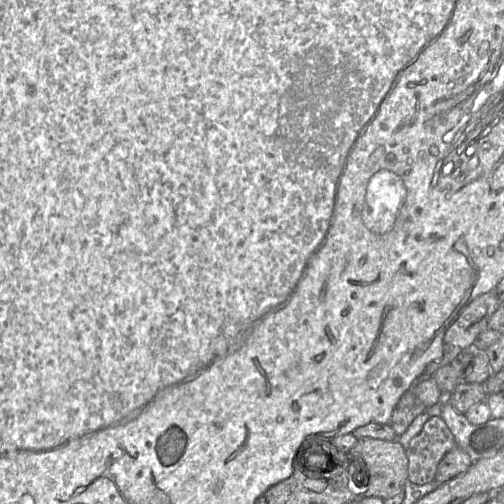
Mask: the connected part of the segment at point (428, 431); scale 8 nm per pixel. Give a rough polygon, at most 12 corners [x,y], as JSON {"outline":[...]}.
{"outline":[[431,416],[406,449],[408,480],[433,482],[455,437]]}

